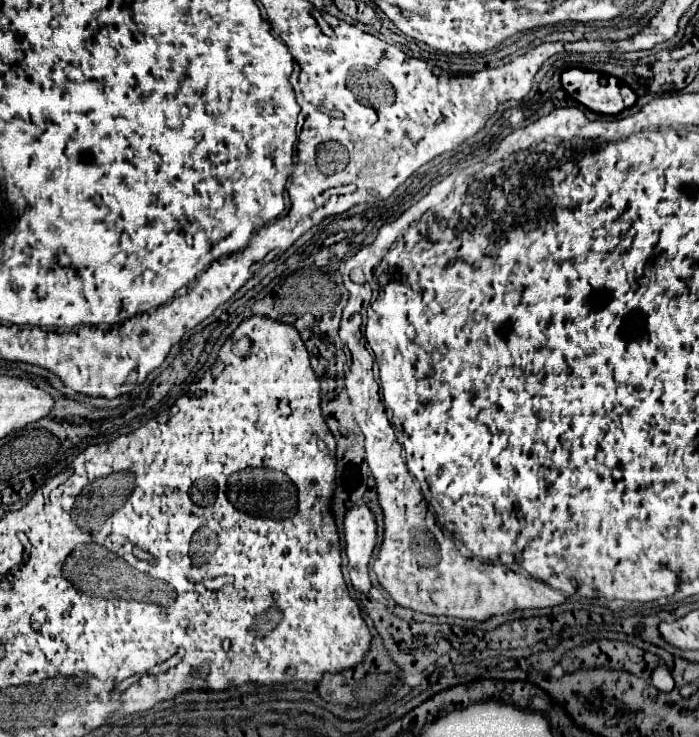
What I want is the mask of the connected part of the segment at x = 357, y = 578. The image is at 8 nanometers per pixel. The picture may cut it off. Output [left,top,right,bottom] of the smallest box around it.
[344,505,376,593]

